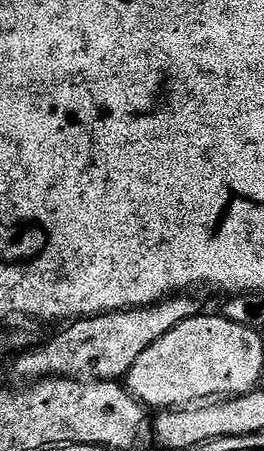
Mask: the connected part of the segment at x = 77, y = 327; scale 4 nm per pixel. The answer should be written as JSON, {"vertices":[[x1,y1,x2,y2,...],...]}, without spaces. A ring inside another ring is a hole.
{"vertices":[[169,297,149,307,133,307,127,311,107,311,105,315,93,315,91,319,69,322,61,335,53,337,41,347,33,346,16,359,16,375,23,381,37,379,110,379,120,381,128,370,170,329,190,318,188,303,184,297]]}

